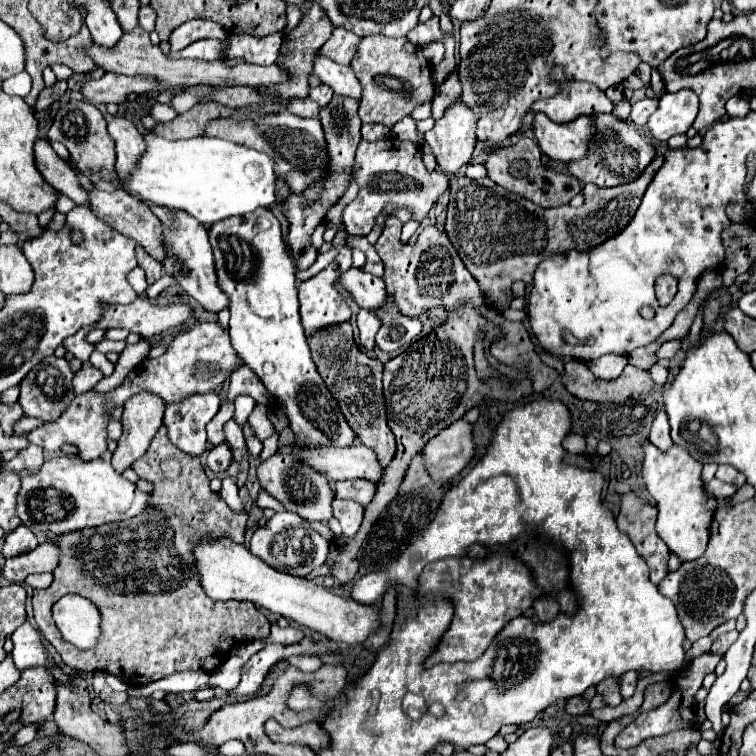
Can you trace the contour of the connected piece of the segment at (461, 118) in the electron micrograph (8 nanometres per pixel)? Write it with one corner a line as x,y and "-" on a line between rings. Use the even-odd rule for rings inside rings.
457,100
447,108
445,116
435,122
435,128
425,132
425,142
431,146
437,168
453,176
471,160
475,148
477,116

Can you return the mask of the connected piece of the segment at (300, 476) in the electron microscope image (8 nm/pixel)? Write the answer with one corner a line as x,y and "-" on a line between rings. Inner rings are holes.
273,454
269,460
261,462
261,466
257,468
257,478
265,492
269,492
275,500
285,504
287,510
297,512
301,518
309,522
327,522
333,516
331,498
335,498
335,494
331,494
333,490
329,486
329,480
325,480
323,474
317,474
315,470
301,464
295,454

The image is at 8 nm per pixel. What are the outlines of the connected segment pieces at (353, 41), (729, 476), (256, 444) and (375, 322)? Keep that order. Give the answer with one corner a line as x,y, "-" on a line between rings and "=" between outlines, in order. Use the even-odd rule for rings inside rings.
335,28
331,38
321,46
321,54
339,62
339,64
351,64
353,56
357,54
357,44
361,42
361,36
355,32
349,32
345,28
=
719,466
715,478
723,480
723,482
727,482
727,484
733,484
733,486
737,486
737,488
741,488
741,486
745,484
743,474
739,474
733,466
=
247,424
243,426
243,432
245,432
245,440
247,440
247,448
249,448
249,454
257,458
257,456
261,454
261,448
263,448
263,446
261,446
261,442
259,442
259,440
253,436
253,432
251,432
251,428
249,428
=
359,310
359,316
357,316
357,326
359,326
359,340
361,340
361,346
365,350
373,350
375,348
375,334
381,326
379,318
369,312
369,310

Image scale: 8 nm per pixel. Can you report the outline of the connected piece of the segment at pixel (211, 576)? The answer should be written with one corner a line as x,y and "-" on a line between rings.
227,536
205,538
193,546
195,568
199,572
199,584
211,600
247,600
255,606
267,608
277,616
285,616
301,626
317,630
331,640
359,644
363,642
377,626
379,612
375,606
363,606
355,600
345,600
325,586
315,584
307,578
297,578
285,572
277,572
261,558
253,556
245,544
237,544

